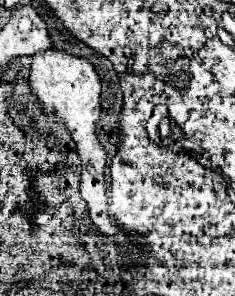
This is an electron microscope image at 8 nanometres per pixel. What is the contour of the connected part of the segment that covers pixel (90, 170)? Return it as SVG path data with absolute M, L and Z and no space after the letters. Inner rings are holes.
M47 49L39 55L33 57L31 63L31 77L29 77L29 87L31 93L37 97L41 105L41 113L47 117L57 117L63 121L63 125L69 129L77 149L79 157L83 161L83 171L81 171L81 197L89 205L89 213L93 223L109 235L119 249L127 247L127 237L111 225L111 219L107 215L107 197L105 197L105 179L103 179L103 169L105 169L105 149L101 147L97 133L95 133L95 123L101 113L99 105L99 93L101 93L101 81L93 69L93 65L87 59L69 55L65 51L55 51Z

